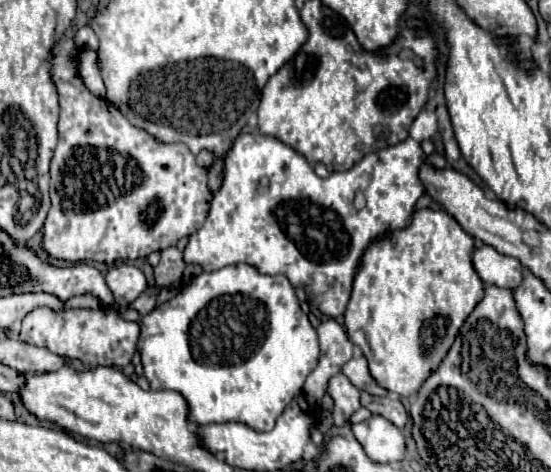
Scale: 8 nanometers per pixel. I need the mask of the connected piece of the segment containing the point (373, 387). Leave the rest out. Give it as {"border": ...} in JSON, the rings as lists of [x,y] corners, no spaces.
{"border":[[[353,356],[345,368],[343,368],[343,374],[349,378],[349,382],[359,388],[359,390],[365,390],[369,394],[375,394],[375,396],[387,396],[389,392],[385,388],[381,388],[375,378],[371,376],[369,368],[367,368],[367,360],[365,356]]]}

